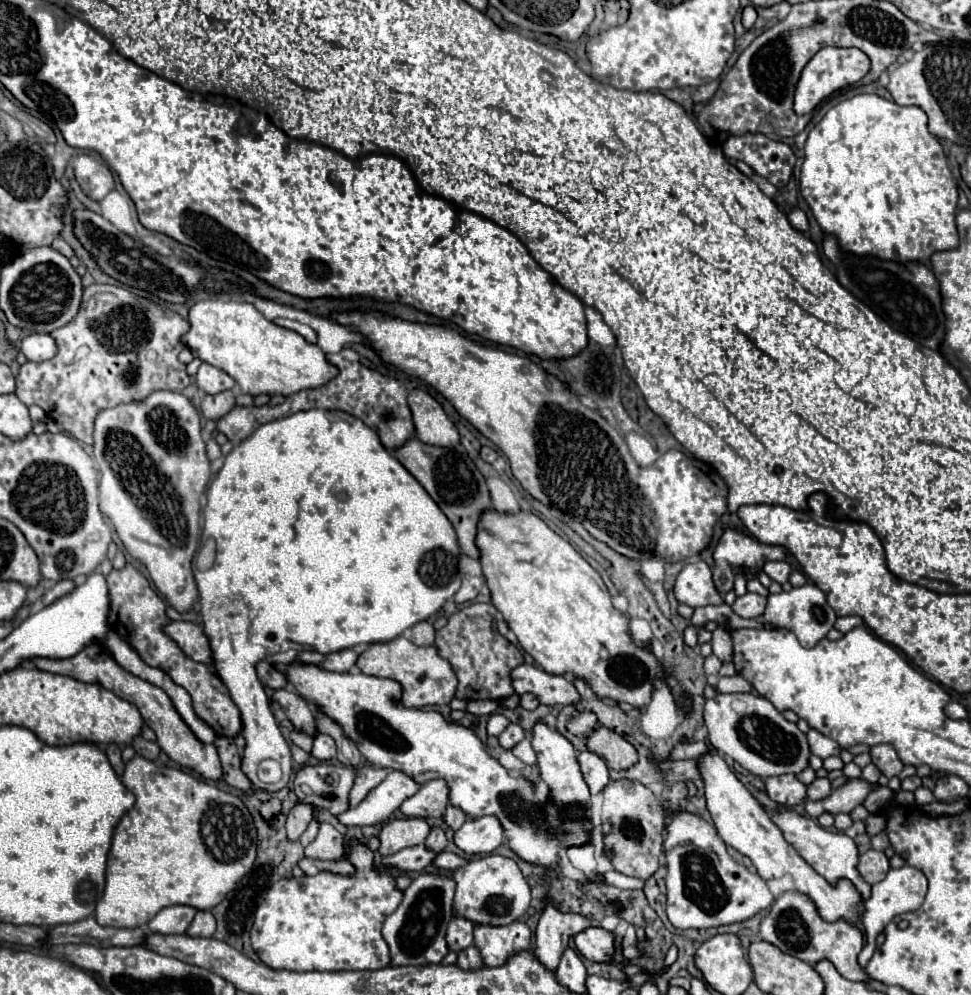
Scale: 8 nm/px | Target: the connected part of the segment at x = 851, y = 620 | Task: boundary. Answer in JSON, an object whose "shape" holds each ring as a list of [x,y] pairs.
{"shape":[[[842,616],[842,618],[838,618],[836,620],[836,628],[840,630],[840,632],[850,632],[852,628],[856,628],[856,626],[862,626],[864,622],[862,622],[862,618],[858,618],[858,616]]]}

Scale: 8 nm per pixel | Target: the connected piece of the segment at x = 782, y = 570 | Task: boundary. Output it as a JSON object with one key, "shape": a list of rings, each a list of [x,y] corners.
{"shape":[[[766,562],[764,564],[764,572],[774,580],[774,582],[788,582],[790,574],[792,574],[792,566],[788,562]]]}

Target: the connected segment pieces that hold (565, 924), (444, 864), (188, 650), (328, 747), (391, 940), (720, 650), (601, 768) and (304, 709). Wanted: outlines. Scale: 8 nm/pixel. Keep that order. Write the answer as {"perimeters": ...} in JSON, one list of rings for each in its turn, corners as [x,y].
{"perimeters":[[[[546,900],[544,910],[540,914],[540,920],[538,920],[538,926],[536,926],[536,950],[534,950],[534,954],[538,956],[538,960],[546,968],[556,970],[558,958],[562,958],[562,950],[566,950],[566,946],[570,944],[570,940],[576,934],[580,934],[582,930],[586,930],[590,926],[604,928],[604,930],[612,932],[618,922],[620,922],[620,916],[616,916],[616,914],[606,916],[602,922],[596,922],[596,920],[590,920],[590,918],[580,916],[580,914],[560,912],[554,902]]],[[[442,852],[436,860],[434,860],[434,866],[442,868],[442,870],[448,870],[448,868],[460,868],[464,866],[468,860],[458,856],[458,854],[452,854],[452,852]]],[[[174,622],[166,626],[166,634],[174,638],[174,642],[182,648],[186,656],[190,656],[196,662],[206,664],[208,668],[214,666],[214,656],[210,648],[210,640],[204,634],[204,628],[194,622]]],[[[318,734],[314,738],[314,748],[312,748],[312,756],[318,760],[330,760],[336,756],[336,744],[330,736],[326,734]]],[[[420,874],[404,890],[404,900],[394,914],[384,920],[382,936],[390,946],[394,966],[424,966],[438,964],[448,954],[446,926],[454,916],[456,882],[444,874]]],[[[716,628],[712,638],[712,648],[714,654],[722,660],[722,662],[732,662],[732,638],[730,638],[730,630],[728,628]]],[[[580,752],[578,756],[578,764],[580,764],[580,770],[584,774],[584,780],[590,788],[590,794],[598,794],[602,792],[602,788],[610,782],[608,778],[608,768],[606,768],[606,762],[596,756],[594,752]]],[[[282,688],[276,690],[272,696],[272,706],[274,708],[282,708],[284,714],[288,716],[288,720],[296,726],[296,730],[314,736],[316,734],[316,726],[314,726],[314,716],[308,708],[308,702],[294,690],[290,688]]]]}

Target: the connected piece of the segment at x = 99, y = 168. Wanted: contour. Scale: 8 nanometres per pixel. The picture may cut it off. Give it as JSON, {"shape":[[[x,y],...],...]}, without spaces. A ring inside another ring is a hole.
{"shape":[[[80,154],[72,160],[72,168],[84,194],[92,200],[102,200],[110,190],[114,190],[114,176],[102,160]]]}

